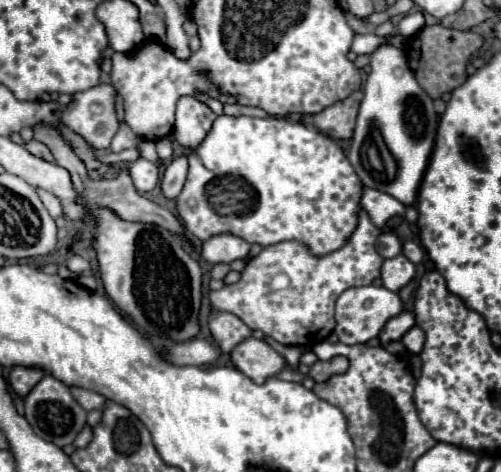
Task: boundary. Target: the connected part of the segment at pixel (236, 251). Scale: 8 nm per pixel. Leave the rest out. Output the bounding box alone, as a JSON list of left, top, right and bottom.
[203,236,249,264]

